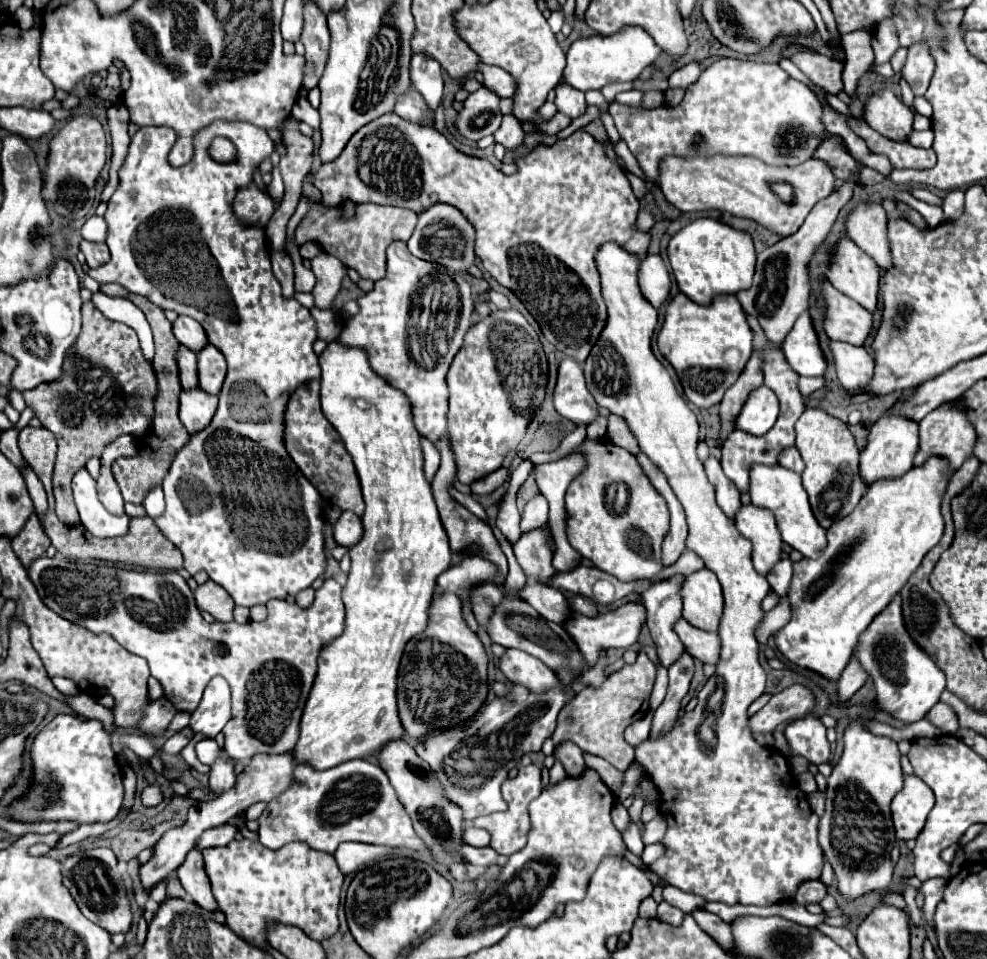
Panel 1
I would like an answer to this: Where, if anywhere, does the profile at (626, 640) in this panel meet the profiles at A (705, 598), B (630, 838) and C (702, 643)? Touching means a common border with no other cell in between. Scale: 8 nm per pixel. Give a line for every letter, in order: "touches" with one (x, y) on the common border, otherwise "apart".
A: apart
B: apart
C: apart

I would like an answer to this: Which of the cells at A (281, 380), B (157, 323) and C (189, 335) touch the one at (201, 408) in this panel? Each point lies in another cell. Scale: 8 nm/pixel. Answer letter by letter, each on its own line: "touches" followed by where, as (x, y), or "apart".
A: touches (210, 420)
B: touches (178, 414)
C: apart

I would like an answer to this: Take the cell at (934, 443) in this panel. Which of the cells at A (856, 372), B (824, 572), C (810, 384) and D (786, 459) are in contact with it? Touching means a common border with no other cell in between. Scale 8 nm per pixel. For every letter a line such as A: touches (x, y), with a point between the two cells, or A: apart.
A: apart
B: touches (936, 457)
C: apart
D: apart

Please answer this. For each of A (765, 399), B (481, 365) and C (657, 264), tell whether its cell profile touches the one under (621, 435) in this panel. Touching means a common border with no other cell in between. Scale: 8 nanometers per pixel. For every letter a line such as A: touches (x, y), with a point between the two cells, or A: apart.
A: apart
B: apart
C: apart

